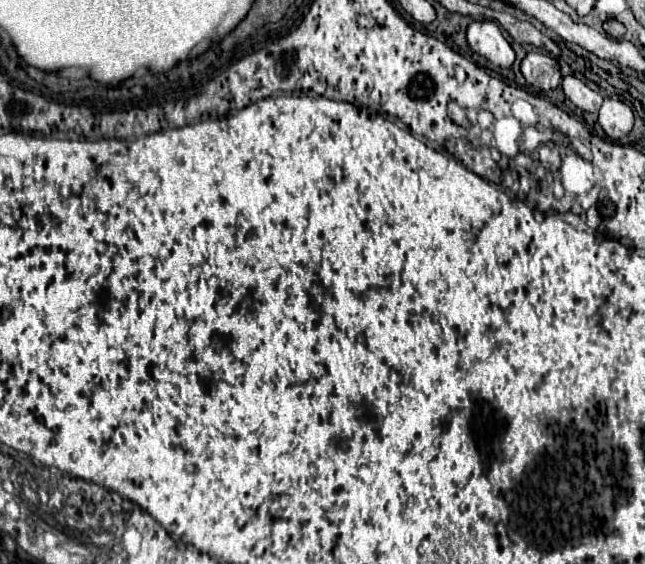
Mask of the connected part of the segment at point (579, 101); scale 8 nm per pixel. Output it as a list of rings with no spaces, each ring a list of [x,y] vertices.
[[[566,76],[562,80],[562,88],[566,98],[584,112],[598,112],[598,108],[602,106],[602,96],[594,92],[590,86],[586,86],[582,80],[578,80],[576,76]]]

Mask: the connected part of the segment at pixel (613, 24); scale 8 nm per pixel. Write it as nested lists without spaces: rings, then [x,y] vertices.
[[[606,20],[606,22],[604,22],[604,32],[606,32],[606,34],[610,34],[612,38],[620,40],[620,38],[624,36],[626,28],[624,28],[624,24],[620,24],[618,20]]]

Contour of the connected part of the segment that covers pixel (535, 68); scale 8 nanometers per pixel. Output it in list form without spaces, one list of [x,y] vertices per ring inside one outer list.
[[[540,52],[526,54],[526,58],[522,60],[522,66],[520,66],[520,72],[528,84],[532,84],[534,88],[538,88],[542,92],[558,88],[560,80],[562,80],[556,60],[546,54],[540,54]]]

